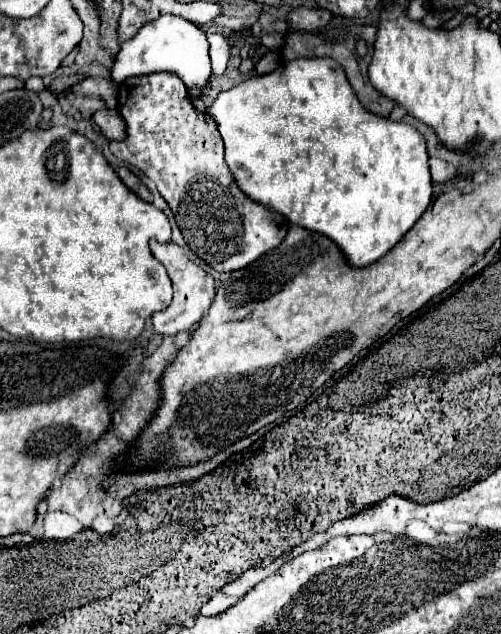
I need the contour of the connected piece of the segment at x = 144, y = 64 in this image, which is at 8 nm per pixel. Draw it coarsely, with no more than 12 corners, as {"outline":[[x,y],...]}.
{"outline":[[178,16],[120,44],[110,76],[170,70],[192,98],[210,84],[206,34]]}

